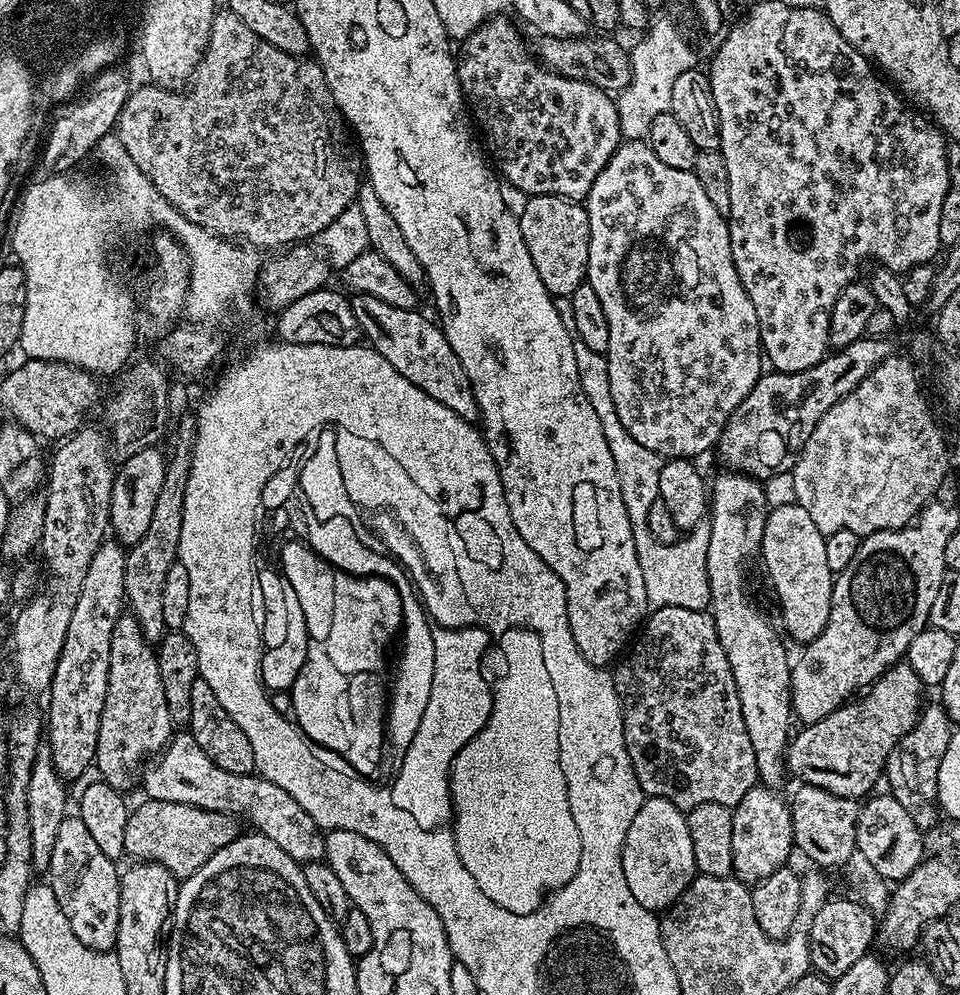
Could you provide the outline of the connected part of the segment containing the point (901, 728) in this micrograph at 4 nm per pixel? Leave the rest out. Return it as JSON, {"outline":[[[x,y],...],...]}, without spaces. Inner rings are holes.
{"outline":[[[908,663],[893,664],[863,693],[864,700],[845,703],[837,712],[832,712],[816,724],[807,725],[812,732],[810,736],[803,736],[797,731],[791,737],[786,753],[787,771],[801,776],[803,783],[825,788],[832,795],[867,797],[875,789],[872,787],[876,779],[879,776],[881,779],[888,755],[896,743],[920,721],[926,704],[924,692],[926,685]],[[820,772],[829,772],[832,776],[820,776]]]}

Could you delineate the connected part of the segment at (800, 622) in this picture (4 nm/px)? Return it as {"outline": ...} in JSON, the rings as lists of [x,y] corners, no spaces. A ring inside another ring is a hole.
{"outline":[[[777,504],[769,509],[760,552],[764,554],[768,574],[782,602],[782,618],[789,634],[801,644],[820,636],[832,609],[834,574],[826,562],[826,537],[818,530],[810,514],[801,504]]]}

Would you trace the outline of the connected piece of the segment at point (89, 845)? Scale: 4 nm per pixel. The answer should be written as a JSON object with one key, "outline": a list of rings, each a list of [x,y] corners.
{"outline":[[[65,815],[62,826],[58,826],[58,838],[54,838],[54,854],[50,854],[50,866],[46,876],[54,890],[54,898],[62,914],[66,914],[70,922],[70,930],[78,934],[78,942],[82,942],[88,948],[93,948],[95,952],[110,952],[116,946],[121,877],[118,868],[116,872],[116,867],[114,861],[106,858],[106,854],[102,854],[102,849],[94,843],[90,830],[86,830],[86,822],[82,822],[79,815]]]}

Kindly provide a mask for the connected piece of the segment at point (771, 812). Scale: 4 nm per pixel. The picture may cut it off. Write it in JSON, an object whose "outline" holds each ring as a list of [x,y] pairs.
{"outline":[[[763,786],[751,788],[732,809],[734,822],[734,862],[732,875],[749,886],[761,884],[770,874],[789,863],[788,855],[793,854],[792,822],[789,807],[775,797],[771,789]]]}

